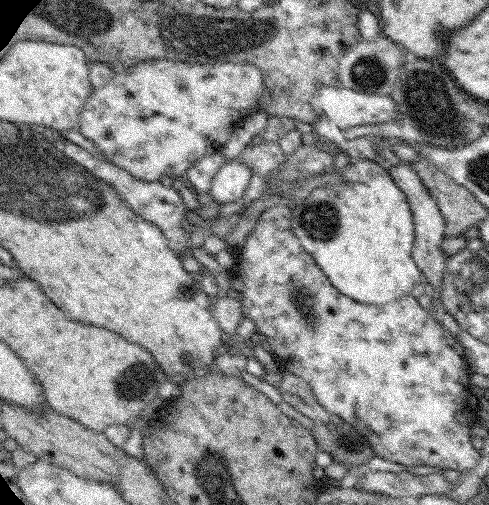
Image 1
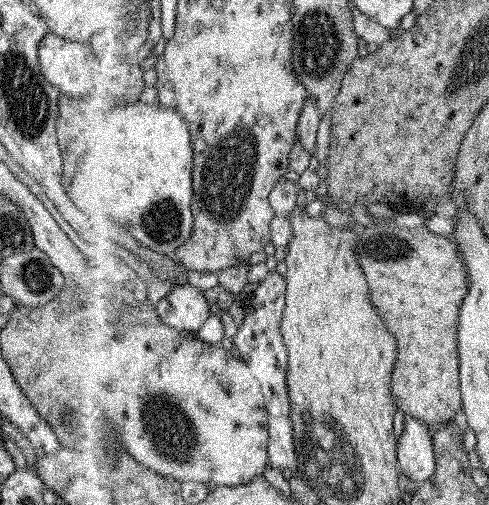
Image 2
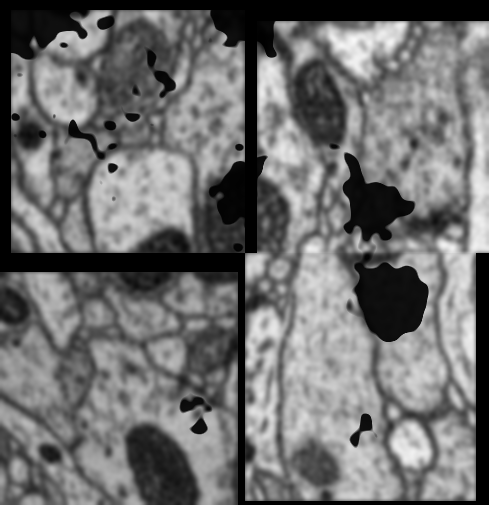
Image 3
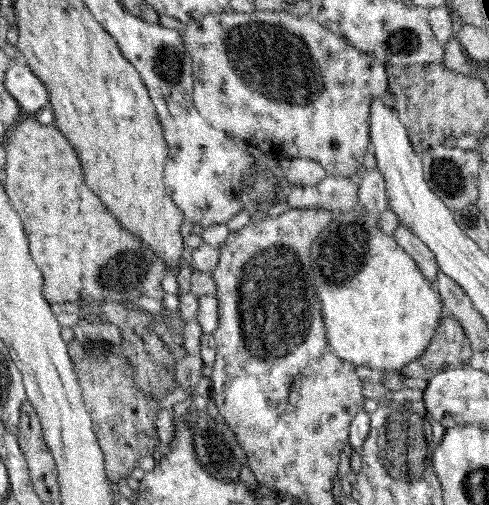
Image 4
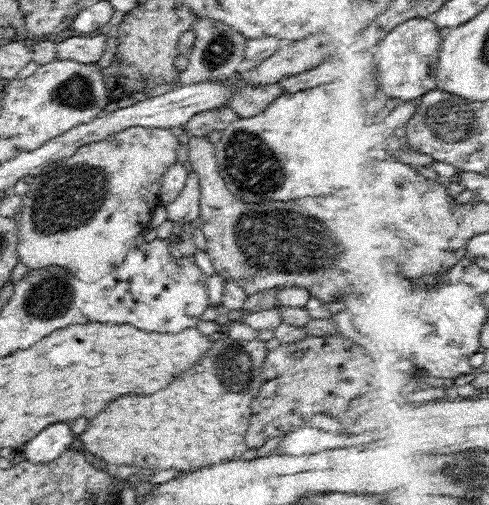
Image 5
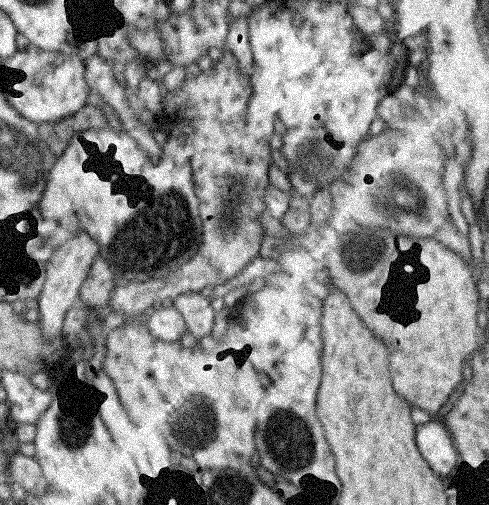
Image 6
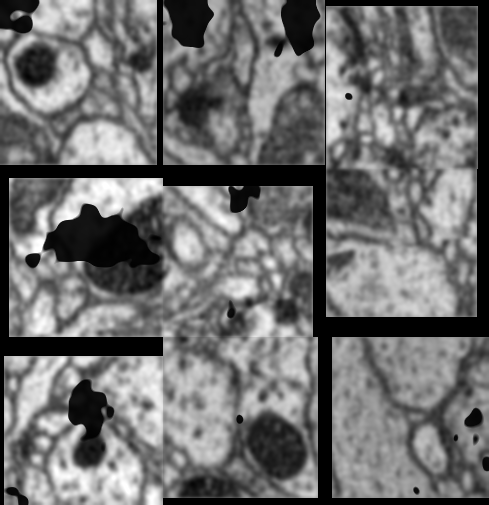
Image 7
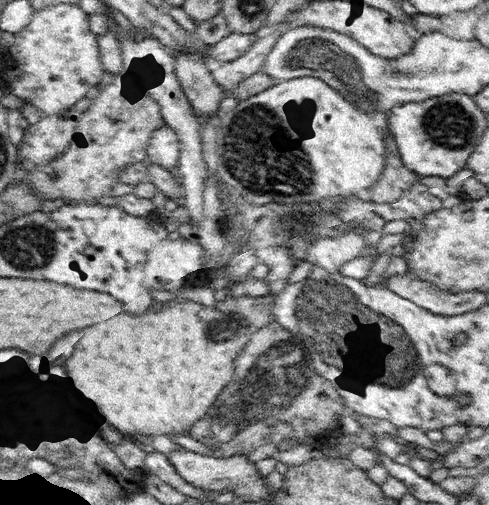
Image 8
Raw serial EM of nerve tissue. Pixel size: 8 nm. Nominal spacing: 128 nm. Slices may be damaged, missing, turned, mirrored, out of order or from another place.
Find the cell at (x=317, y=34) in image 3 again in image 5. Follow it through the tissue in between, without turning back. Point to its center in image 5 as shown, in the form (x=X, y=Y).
(x=436, y=329)

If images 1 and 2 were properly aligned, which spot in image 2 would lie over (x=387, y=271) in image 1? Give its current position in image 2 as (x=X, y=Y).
(x=154, y=136)

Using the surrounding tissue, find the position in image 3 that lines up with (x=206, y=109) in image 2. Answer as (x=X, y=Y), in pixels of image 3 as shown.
(x=214, y=151)

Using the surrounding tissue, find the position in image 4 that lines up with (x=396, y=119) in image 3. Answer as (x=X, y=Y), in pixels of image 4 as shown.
(x=150, y=425)

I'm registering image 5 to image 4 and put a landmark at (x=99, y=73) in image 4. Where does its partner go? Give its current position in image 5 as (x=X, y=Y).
(x=47, y=371)

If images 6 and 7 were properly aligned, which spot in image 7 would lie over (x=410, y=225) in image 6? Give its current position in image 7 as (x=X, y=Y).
(x=361, y=223)

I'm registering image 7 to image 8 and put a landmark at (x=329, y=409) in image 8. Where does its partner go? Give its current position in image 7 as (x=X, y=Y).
(x=368, y=162)

